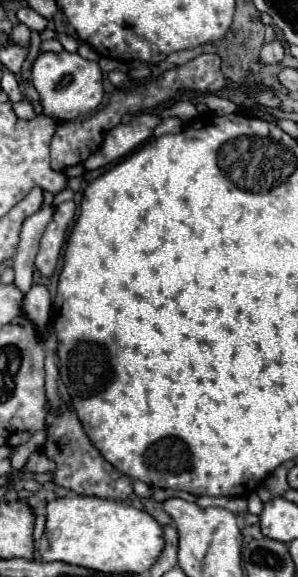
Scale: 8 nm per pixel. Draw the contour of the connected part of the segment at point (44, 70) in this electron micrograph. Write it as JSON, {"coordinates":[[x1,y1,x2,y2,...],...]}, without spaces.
{"coordinates":[[41,52,33,64,33,86,39,92,43,116,59,120,73,120,93,112,103,100,103,74,95,60,85,60,79,54,69,52]]}

